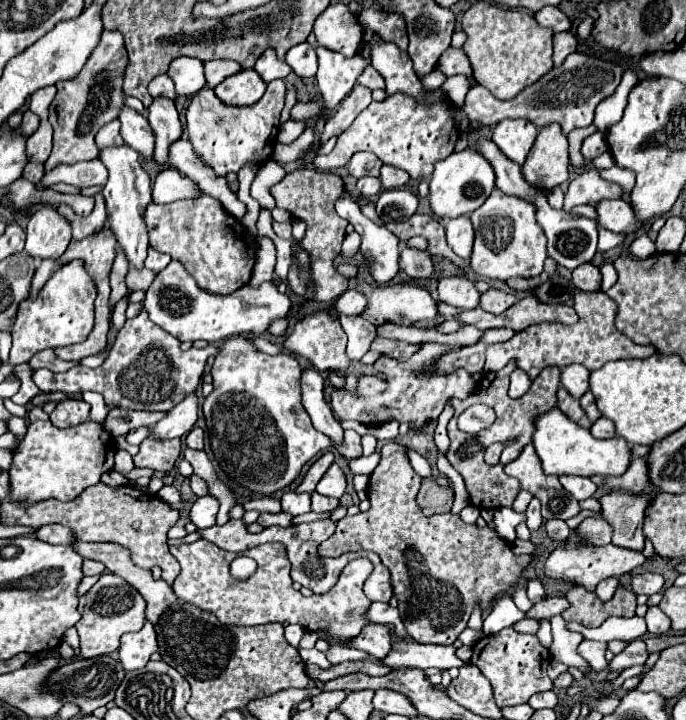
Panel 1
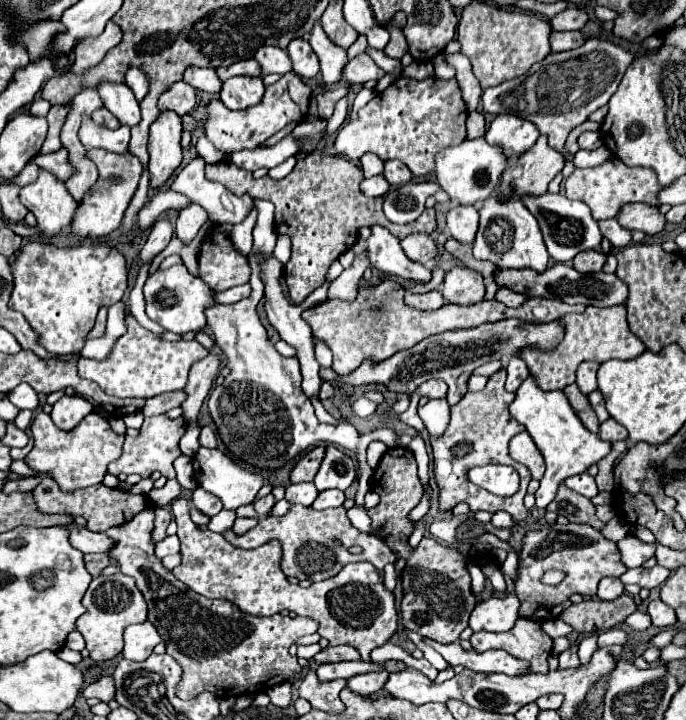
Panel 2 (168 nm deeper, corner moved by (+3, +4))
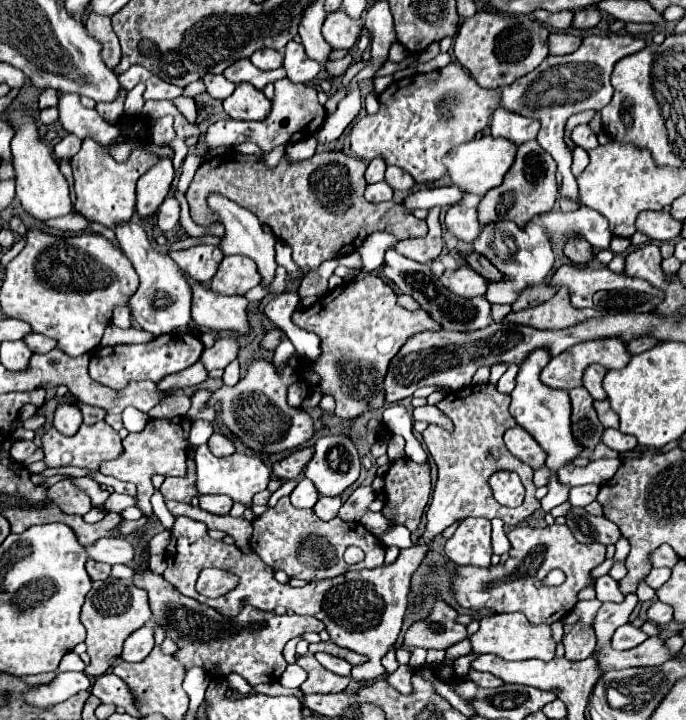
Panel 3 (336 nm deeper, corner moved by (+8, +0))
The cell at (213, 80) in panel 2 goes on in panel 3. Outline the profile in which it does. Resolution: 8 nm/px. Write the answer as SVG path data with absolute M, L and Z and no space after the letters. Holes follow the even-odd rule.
M205 74L203 84L207 88L207 94L211 98L219 98L219 100L223 100L225 96L231 96L235 90L235 84L225 80L223 74Z

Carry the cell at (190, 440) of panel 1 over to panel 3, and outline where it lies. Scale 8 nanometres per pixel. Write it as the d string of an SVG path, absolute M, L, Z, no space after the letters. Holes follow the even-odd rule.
M217 432L211 434L207 446L209 446L209 450L211 450L215 456L229 456L229 454L235 452L233 444L231 444L225 436L221 436L221 434L217 434Z

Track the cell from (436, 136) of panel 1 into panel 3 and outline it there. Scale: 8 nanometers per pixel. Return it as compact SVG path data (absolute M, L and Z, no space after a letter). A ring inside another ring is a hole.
M449 64L431 74L413 74L395 80L379 94L379 112L359 118L349 132L351 154L359 160L385 158L385 164L403 168L415 182L433 182L445 174L441 158L449 148L475 138L497 108L499 90L485 90L459 66Z

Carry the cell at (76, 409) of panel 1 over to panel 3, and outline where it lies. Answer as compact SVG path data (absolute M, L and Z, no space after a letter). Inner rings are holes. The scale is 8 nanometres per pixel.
M61 402L55 410L55 418L53 418L53 426L65 434L65 436L73 436L79 426L81 426L83 418L81 418L81 410L75 406L75 404L67 404L67 402Z

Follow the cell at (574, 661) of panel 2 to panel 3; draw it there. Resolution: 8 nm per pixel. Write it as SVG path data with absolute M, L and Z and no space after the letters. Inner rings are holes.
M577 622L569 634L563 636L563 646L565 646L565 658L581 662L591 656L595 648L595 632L593 628L587 628L585 624Z

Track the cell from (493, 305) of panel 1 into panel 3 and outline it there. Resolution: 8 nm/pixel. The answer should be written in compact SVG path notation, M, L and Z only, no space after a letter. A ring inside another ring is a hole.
M539 284L539 286L531 286L529 290L523 290L517 300L511 304L513 310L525 310L525 308L533 308L549 298L553 298L557 292L557 288L551 288L547 284Z

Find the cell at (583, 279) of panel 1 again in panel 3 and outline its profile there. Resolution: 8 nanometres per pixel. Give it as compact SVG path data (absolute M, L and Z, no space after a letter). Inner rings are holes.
M583 238L569 240L569 242L565 244L563 254L565 254L573 264L579 264L579 266L583 266L583 264L587 266L587 264L595 258L593 248L591 248L591 246L589 246L589 242L585 242Z

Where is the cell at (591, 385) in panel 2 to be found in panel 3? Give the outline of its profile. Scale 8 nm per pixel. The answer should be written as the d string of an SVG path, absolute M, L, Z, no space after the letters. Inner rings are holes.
M591 364L585 368L583 374L583 388L593 396L593 400L603 400L605 398L605 390L601 388L601 380L605 376L605 368L599 364Z

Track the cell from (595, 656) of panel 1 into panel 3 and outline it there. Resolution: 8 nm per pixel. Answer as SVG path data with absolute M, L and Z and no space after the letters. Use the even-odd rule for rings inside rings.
M623 624L615 630L615 634L611 638L611 646L615 650L627 650L627 648L635 648L643 640L647 640L647 634L641 628L637 628L633 624Z

